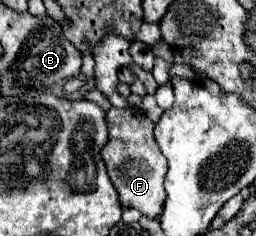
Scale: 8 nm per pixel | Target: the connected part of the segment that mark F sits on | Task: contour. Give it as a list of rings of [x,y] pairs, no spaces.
[[[111,107],[105,113],[105,121],[109,129],[109,141],[101,149],[101,157],[107,165],[109,179],[119,193],[121,205],[135,207],[145,217],[157,219],[163,211],[163,201],[165,201],[163,177],[167,173],[167,159],[163,157],[163,153],[155,143],[153,121],[147,119],[145,113],[133,107],[125,107],[125,109]]]

